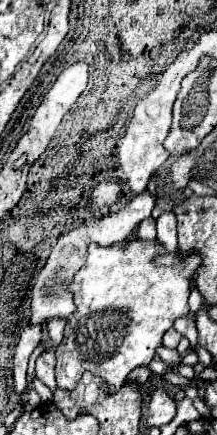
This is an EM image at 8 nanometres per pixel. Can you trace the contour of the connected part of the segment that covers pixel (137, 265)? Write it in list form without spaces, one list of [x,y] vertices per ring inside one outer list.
[[[131,240],[115,246],[89,246],[89,256],[85,266],[73,276],[69,292],[75,300],[75,312],[67,318],[65,338],[57,346],[57,386],[63,390],[75,390],[83,372],[91,372],[101,376],[109,388],[109,394],[117,392],[125,378],[139,366],[147,366],[155,356],[155,350],[161,346],[163,334],[173,326],[173,322],[189,312],[189,292],[193,284],[193,270],[199,268],[199,256],[189,254],[187,258],[177,258],[177,262],[169,268],[159,268],[153,264],[157,254],[165,254],[165,250],[157,244],[157,240]]]

